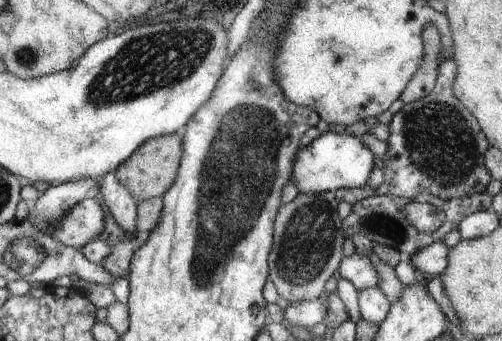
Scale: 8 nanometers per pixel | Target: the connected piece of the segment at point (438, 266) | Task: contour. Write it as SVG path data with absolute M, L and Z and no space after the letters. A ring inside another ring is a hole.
M443 242L435 243L409 259L419 276L427 278L440 277L448 267L450 250L451 248Z

